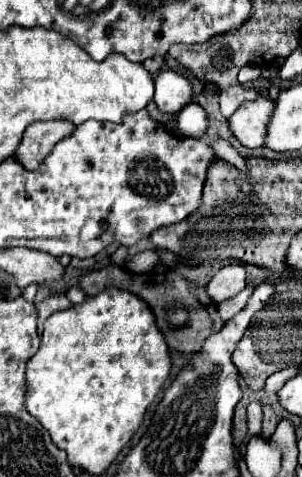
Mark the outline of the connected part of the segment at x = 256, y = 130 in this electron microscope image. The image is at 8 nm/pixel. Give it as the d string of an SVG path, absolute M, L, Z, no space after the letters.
M259 97L257 101L243 103L231 117L229 117L229 131L239 139L243 147L255 149L263 145L265 127L275 103L267 97Z

